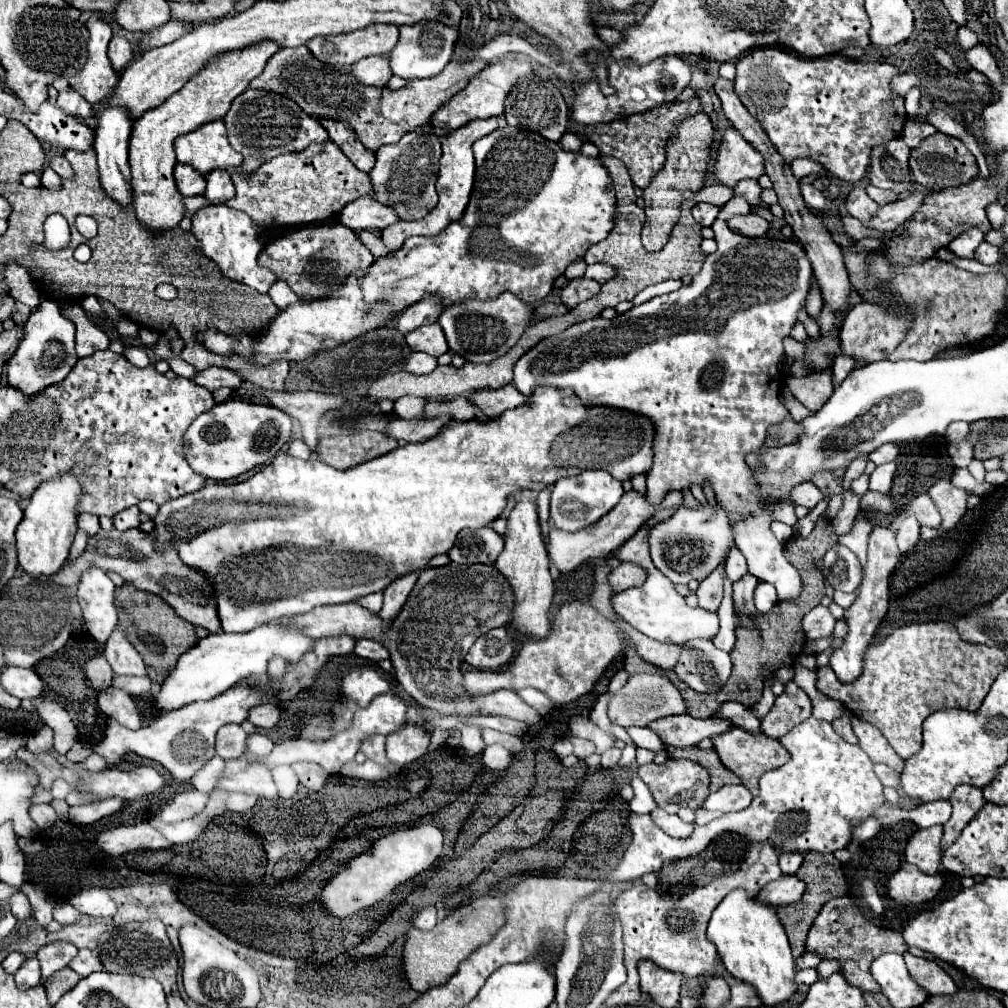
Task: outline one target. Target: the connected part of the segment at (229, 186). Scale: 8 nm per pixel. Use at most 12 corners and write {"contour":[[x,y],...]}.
{"contour":[[228,171],[206,175],[204,195],[210,203],[226,203],[236,193]]}

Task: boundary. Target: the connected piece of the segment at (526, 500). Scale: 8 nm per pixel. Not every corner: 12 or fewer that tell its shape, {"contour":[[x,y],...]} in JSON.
{"contour":[[532,491],[508,517],[494,567],[514,591],[512,627],[550,633],[550,559]]}

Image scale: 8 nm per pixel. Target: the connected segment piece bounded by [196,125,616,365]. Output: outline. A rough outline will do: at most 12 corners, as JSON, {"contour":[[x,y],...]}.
{"contour":[[500,127],[462,219],[216,355],[304,361],[426,295],[532,305],[606,239],[598,157]]}

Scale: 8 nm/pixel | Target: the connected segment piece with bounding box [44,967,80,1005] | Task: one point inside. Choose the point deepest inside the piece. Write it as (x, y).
(63, 980)

